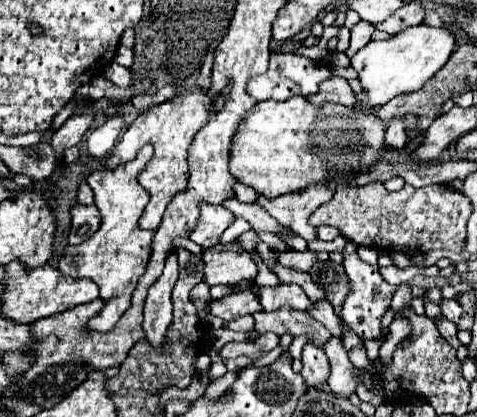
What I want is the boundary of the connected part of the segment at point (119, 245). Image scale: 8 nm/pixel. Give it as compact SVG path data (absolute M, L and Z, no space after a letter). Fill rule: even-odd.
M145 145L139 149L135 159L119 163L115 169L99 167L87 177L87 183L95 193L95 205L99 207L103 221L99 231L91 239L87 239L77 247L65 249L59 261L59 269L69 277L89 277L99 285L99 295L105 299L105 309L95 319L89 321L89 329L109 331L115 327L119 317L129 309L137 281L149 265L155 231L139 227L139 219L149 203L149 193L139 185L137 177L151 161L151 157L153 157L153 145Z

